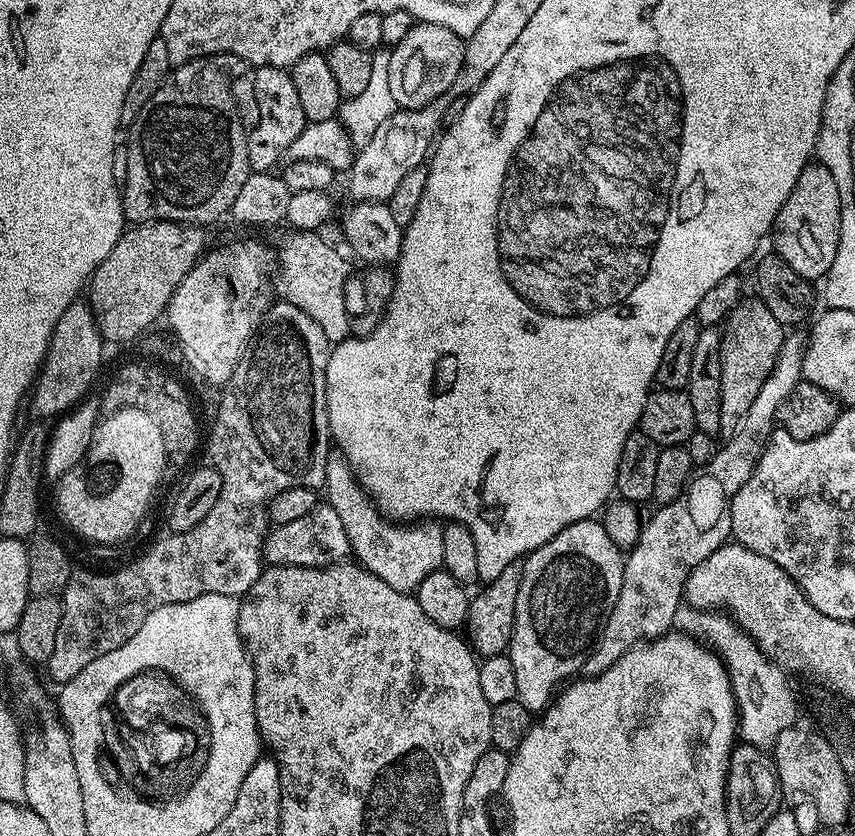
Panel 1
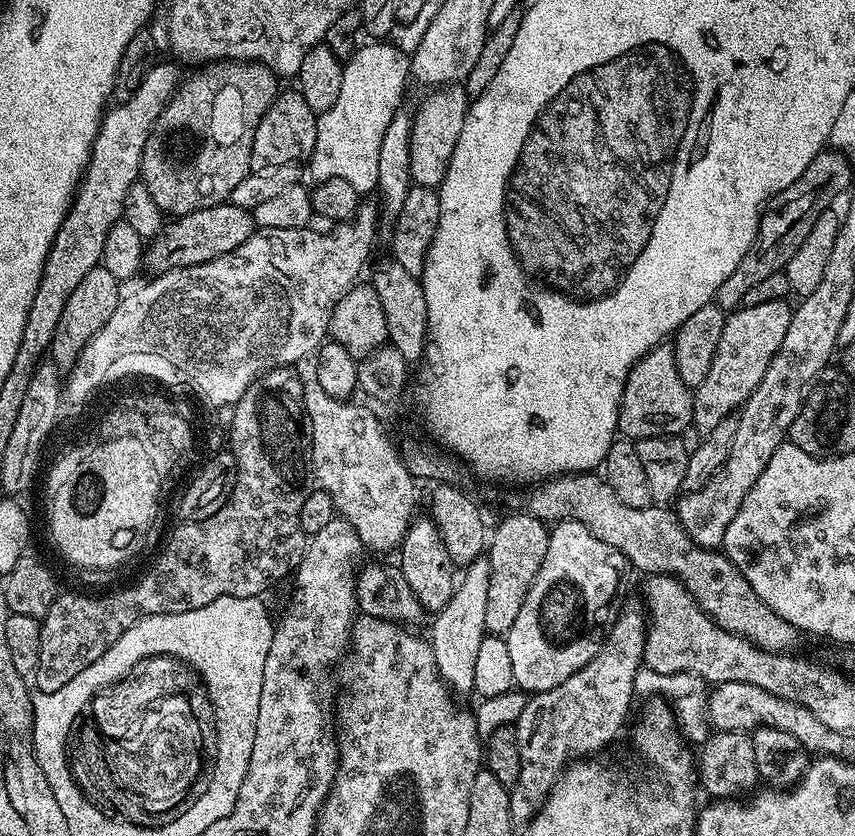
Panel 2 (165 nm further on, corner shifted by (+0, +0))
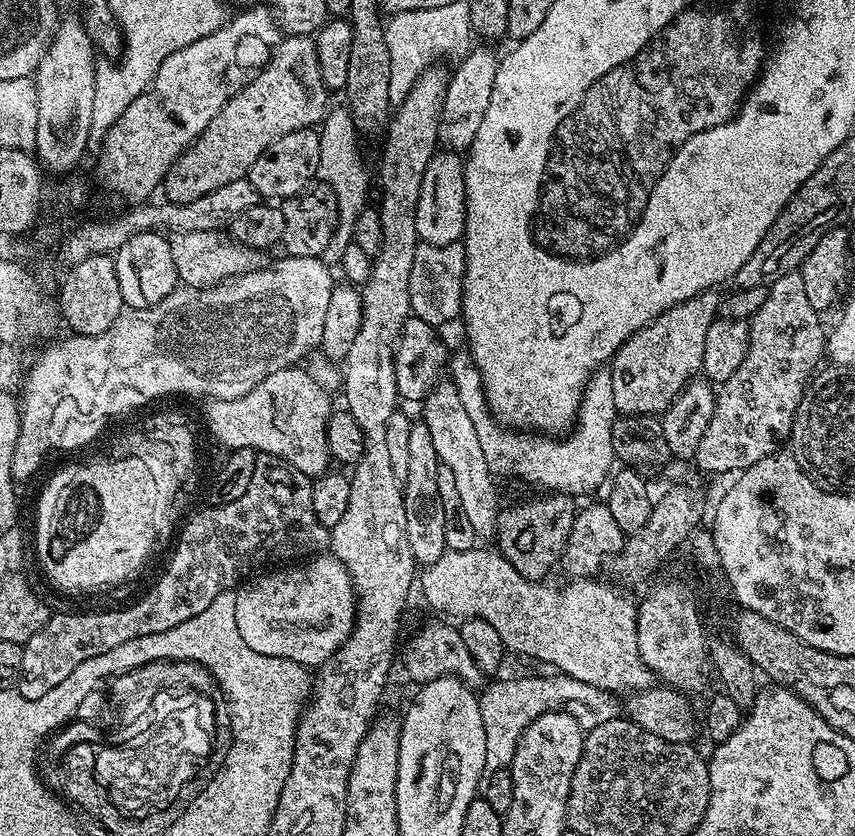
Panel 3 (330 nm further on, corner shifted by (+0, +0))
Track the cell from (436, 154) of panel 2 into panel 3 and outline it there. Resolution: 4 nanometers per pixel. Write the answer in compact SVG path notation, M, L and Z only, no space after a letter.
M438 150L426 162L426 174L422 174L422 190L418 190L418 210L414 214L414 226L421 241L434 246L457 243L464 234L466 218L465 157L459 152Z

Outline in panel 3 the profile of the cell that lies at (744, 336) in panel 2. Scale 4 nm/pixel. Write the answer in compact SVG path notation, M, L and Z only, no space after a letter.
M799 270L790 274L782 274L782 278L778 278L773 284L767 287L766 302L762 302L751 320L748 321L748 329L750 330L750 346L746 350L746 358L742 358L742 366L738 366L738 370L734 370L734 374L730 374L730 378L726 378L724 384L719 385L716 393L716 405L714 412L710 418L710 426L706 426L706 434L702 434L702 442L698 442L698 450L694 457L694 464L697 464L704 472L732 472L731 474L739 474L744 469L754 466L754 462L762 462L762 458L766 458L772 452L777 451L781 447L780 444L789 439L792 434L792 424L796 420L796 411L804 397L804 389L808 387L814 373L817 371L818 365L826 356L826 324L822 321L821 313L814 310L814 306L810 306L806 295L804 282L802 282L802 274Z

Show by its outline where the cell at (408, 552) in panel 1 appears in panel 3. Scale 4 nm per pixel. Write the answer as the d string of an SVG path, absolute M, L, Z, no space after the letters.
M300 366L274 370L264 380L264 384L256 388L252 395L232 403L212 405L209 412L211 421L211 433L214 438L227 441L227 446L232 449L240 444L255 445L259 448L269 446L271 455L280 456L292 468L300 472L307 472L309 477L315 478L324 475L330 468L330 457L328 455L328 417L334 411L334 405L328 401L329 393L319 388L314 378Z

